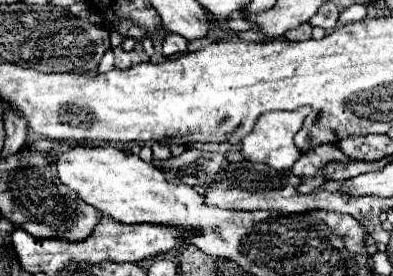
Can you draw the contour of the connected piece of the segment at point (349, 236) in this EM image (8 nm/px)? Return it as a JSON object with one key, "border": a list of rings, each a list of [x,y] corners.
{"border":[[[313,210],[311,218],[323,220],[333,232],[337,232],[345,240],[345,246],[347,246],[349,252],[359,252],[363,248],[365,236],[369,236],[369,232],[353,216],[349,216],[349,214]]]}

